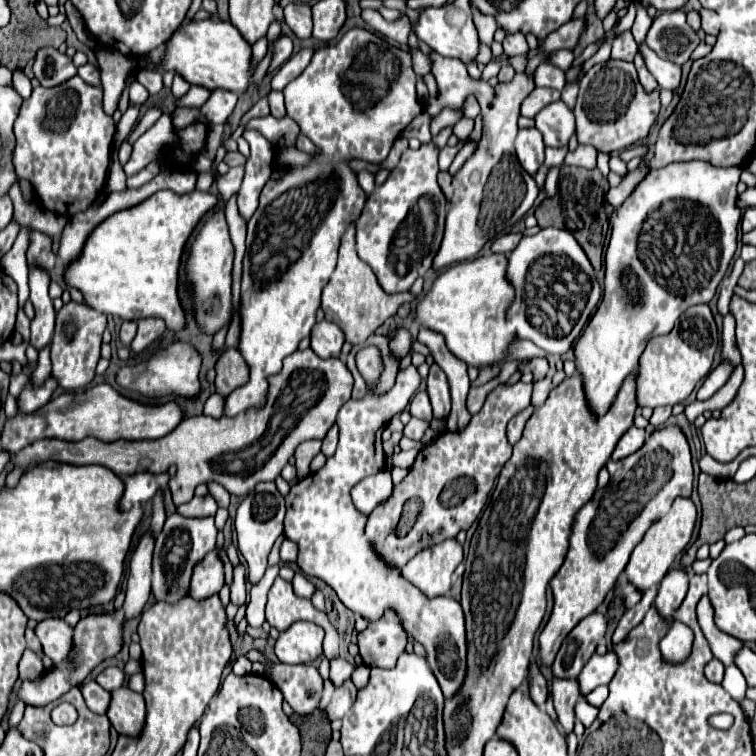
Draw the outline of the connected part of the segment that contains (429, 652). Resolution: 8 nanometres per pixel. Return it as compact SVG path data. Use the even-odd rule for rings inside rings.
M408 366L404 372L398 372L396 384L390 392L382 396L368 394L366 398L346 402L340 408L336 420L336 424L340 426L338 448L318 472L306 476L296 486L292 486L290 494L286 496L288 512L284 518L284 534L298 544L298 566L302 568L302 572L308 576L316 576L332 586L346 608L364 616L366 620L378 620L386 608L392 607L400 616L406 632L414 640L424 644L428 664L438 678L444 696L452 698L456 692L460 692L460 686L464 686L462 682L468 672L466 630L460 604L446 596L426 598L418 588L414 588L400 576L399 569L382 564L366 542L366 516L358 512L350 500L352 486L356 486L362 478L384 470L386 458L380 442L382 430L394 414L402 412L408 406L410 398L418 390L418 384L418 370L414 366ZM448 638L456 646L440 646Z

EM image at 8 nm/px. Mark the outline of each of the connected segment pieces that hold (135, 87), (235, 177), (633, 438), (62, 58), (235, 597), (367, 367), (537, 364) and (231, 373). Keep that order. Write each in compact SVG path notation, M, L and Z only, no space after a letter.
M134 82L134 84L130 86L130 104L132 104L132 106L142 106L146 100L148 100L146 88L144 88L142 84Z
M234 166L234 168L230 168L224 176L220 176L220 178L216 180L222 200L228 200L234 192L238 192L238 188L240 188L240 184L242 184L242 178L244 178L244 166Z
M632 426L632 428L618 440L618 444L616 444L614 452L612 452L612 460L618 462L618 460L634 454L634 452L644 444L644 440L646 440L646 432L644 432L642 428Z
M52 46L40 48L36 52L32 70L34 70L34 76L38 78L40 86L44 86L44 88L58 86L58 84L66 82L68 78L76 76L76 66L72 64L72 58L68 58L64 52L60 52L58 48L52 48Z
M238 566L234 570L234 584L230 588L230 602L240 608L246 604L246 596L248 596L248 592L246 592L246 570L244 570L244 566Z
M368 346L368 348L360 350L360 352L356 354L356 364L358 364L358 370L360 370L360 374L366 378L368 384L376 382L376 378L380 376L380 370L382 370L378 348Z
M534 358L534 360L530 360L528 368L534 374L534 382L538 382L538 380L546 378L546 374L548 374L548 360L546 358Z
M226 348L216 362L216 392L226 396L248 380L248 366L238 350Z

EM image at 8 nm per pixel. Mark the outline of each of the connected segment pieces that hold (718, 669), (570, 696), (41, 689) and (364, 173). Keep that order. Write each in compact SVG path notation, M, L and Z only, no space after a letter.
M710 660L706 664L706 678L710 682L722 682L722 676L724 676L724 664L720 664L716 660Z
M554 678L552 694L554 694L554 708L558 712L558 720L564 728L564 732L568 734L574 728L574 706L582 698L580 684L576 680Z
M116 610L112 614L100 614L100 616L90 614L90 616L82 618L78 622L78 626L74 628L74 646L72 646L70 656L62 664L48 670L36 682L22 682L20 692L18 692L20 700L24 700L26 704L32 704L32 706L46 706L46 704L58 700L70 688L82 684L82 680L90 674L90 670L94 666L98 666L106 658L112 658L120 650L120 646L122 646L122 634L120 634L122 622L124 622L122 610Z
M360 170L358 174L358 184L360 184L360 188L366 192L366 194L370 194L372 190L374 190L374 182L376 182L376 174L374 172L368 172L368 170Z

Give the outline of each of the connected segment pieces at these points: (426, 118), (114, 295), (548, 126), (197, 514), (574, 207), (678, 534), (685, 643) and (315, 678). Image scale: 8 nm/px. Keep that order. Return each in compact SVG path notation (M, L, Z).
M422 112L418 114L402 132L398 138L418 138L420 142L430 142L430 122L432 122L432 116Z
M160 190L160 192L152 194L148 200L144 200L142 204L112 214L110 218L106 218L106 220L104 220L104 222L102 222L102 224L88 236L86 246L84 246L84 250L82 250L82 256L80 256L76 262L72 262L70 268L66 270L66 282L68 282L68 286L76 286L76 288L84 294L84 300L86 300L92 308L96 308L96 310L100 310L100 312L104 312L104 314L112 314L112 316L118 316L118 318L122 318L122 320L162 318L162 320L166 322L166 328L168 328L168 330L172 330L172 332L180 332L180 330L184 330L184 328L186 328L186 310L184 310L182 300L180 300L180 294L178 294L178 274L180 274L182 254L184 254L186 242L188 242L188 238L192 236L194 228L200 224L200 220L202 220L208 212L212 212L214 208L218 208L218 204L220 204L218 196L214 196L214 194L210 194L210 192L194 190L192 194L182 194L182 196L180 196L180 194L174 194L174 192L170 192L170 190Z
M558 100L548 104L536 114L536 128L544 136L546 146L564 146L568 144L572 132L574 132L574 114L568 110L568 106Z
M208 494L204 498L194 496L190 502L178 506L178 514L184 518L208 518L216 514L216 500Z
M562 166L556 194L552 198L544 198L534 212L540 228L548 228L552 222L554 226L560 226L572 232L572 236L584 248L586 256L590 258L596 270L602 268L604 240L608 234L610 214L614 212L614 208L604 200L606 192L608 192L608 178L598 168L588 170L588 168L578 168L578 166Z
M676 498L676 502L672 504L672 510L660 520L660 522L654 522L650 528L648 528L648 534L644 534L642 542L634 548L632 556L630 556L630 562L626 566L626 574L628 574L628 580L638 588L638 590L648 590L650 586L656 586L660 584L660 580L664 578L664 574L668 572L668 568L672 566L674 558L686 548L686 544L690 542L692 538L692 530L694 530L694 524L696 524L696 506L690 498Z
M672 622L668 634L662 638L660 646L664 652L664 660L670 664L680 664L684 658L688 658L692 650L692 630L680 622Z
M272 664L270 680L298 714L312 714L324 692L324 680L314 664Z

